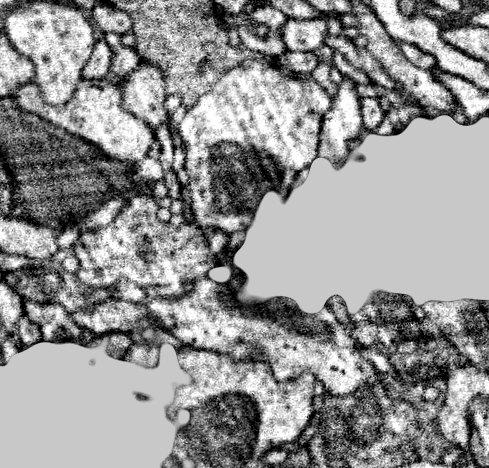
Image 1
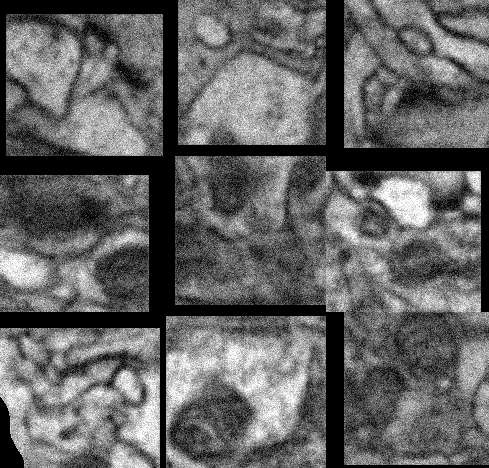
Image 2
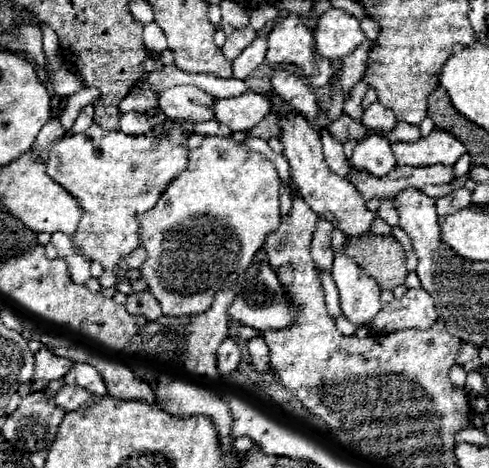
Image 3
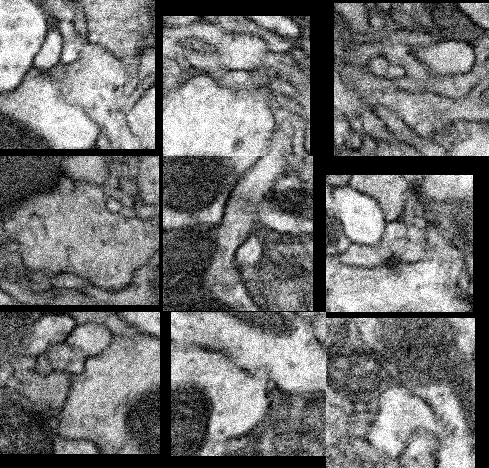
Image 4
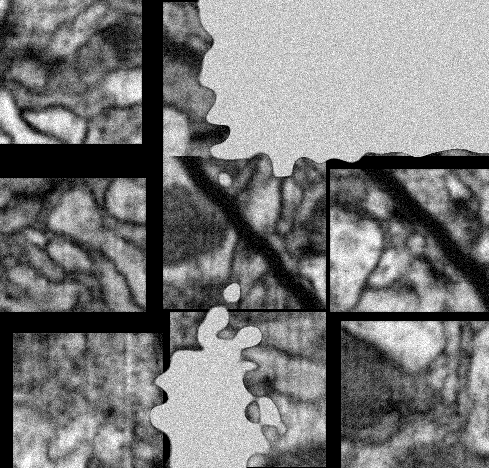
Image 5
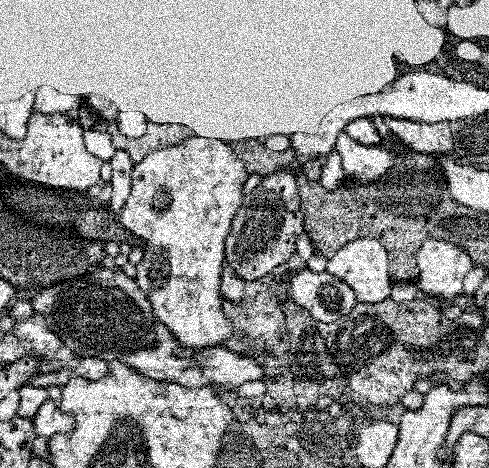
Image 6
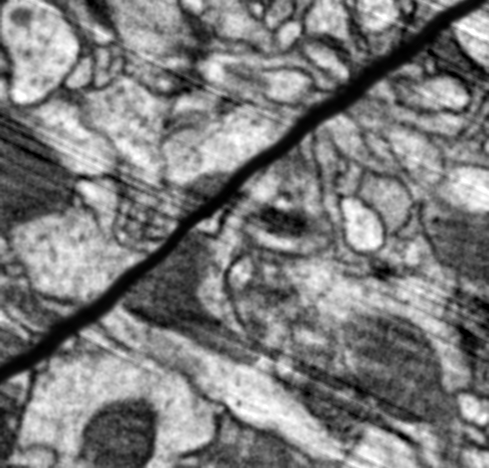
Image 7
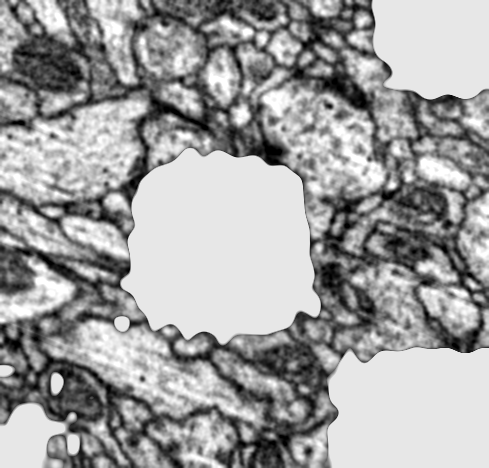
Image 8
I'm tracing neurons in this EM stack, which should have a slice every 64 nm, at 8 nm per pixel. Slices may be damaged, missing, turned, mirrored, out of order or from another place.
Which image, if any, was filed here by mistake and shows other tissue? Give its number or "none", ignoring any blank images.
8

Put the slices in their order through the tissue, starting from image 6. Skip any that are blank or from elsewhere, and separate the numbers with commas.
6, 2, 5, 1, 4, 7, 3

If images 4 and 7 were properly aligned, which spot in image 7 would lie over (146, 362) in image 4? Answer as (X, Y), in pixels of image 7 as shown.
(111, 371)

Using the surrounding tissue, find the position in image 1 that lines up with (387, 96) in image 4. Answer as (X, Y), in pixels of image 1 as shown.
(420, 85)

